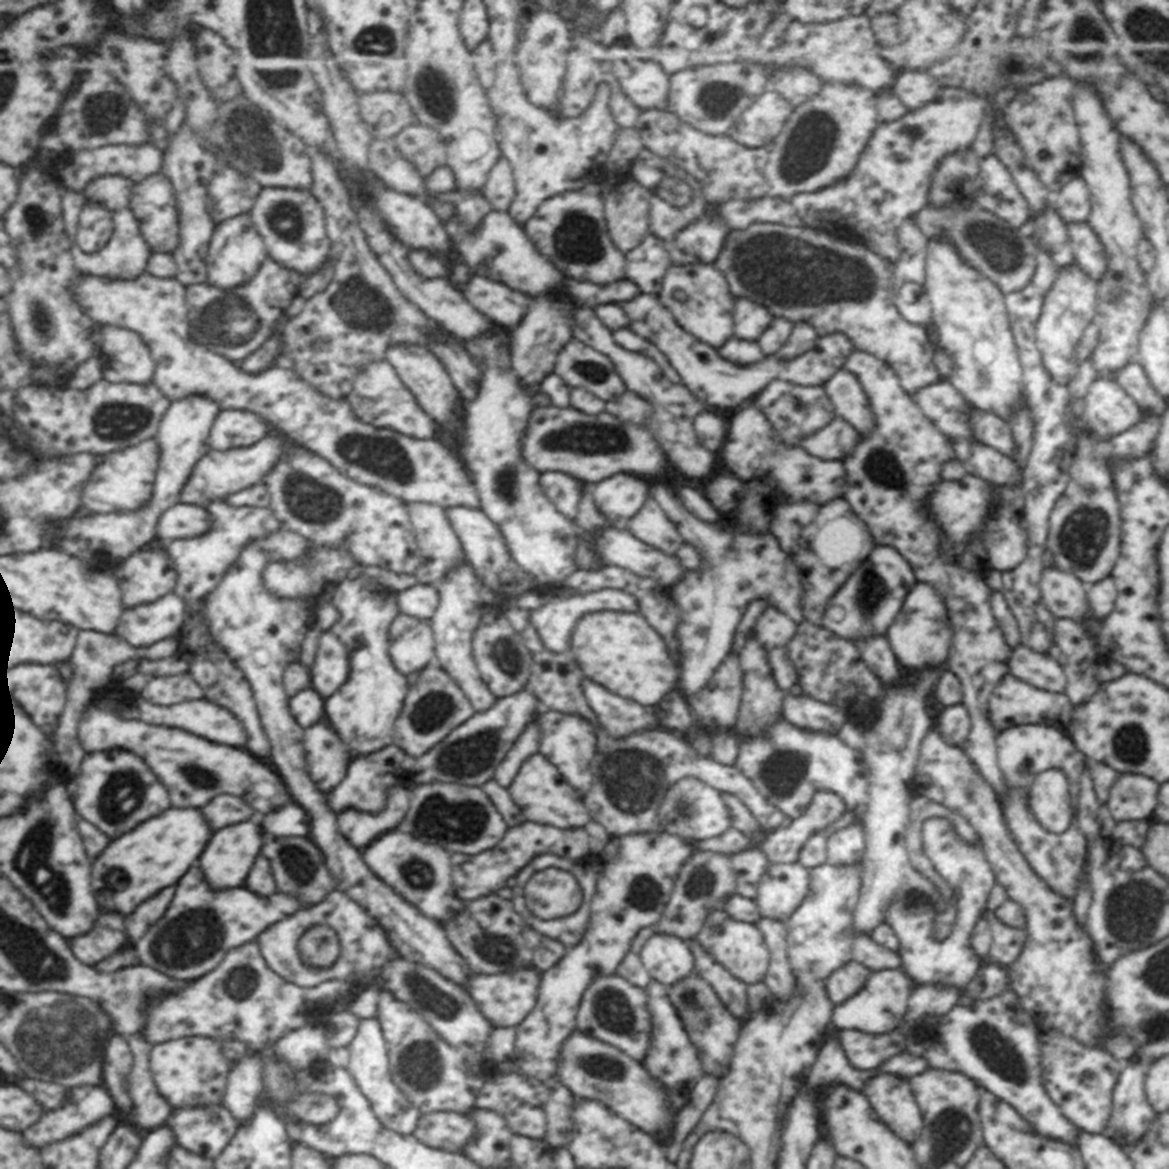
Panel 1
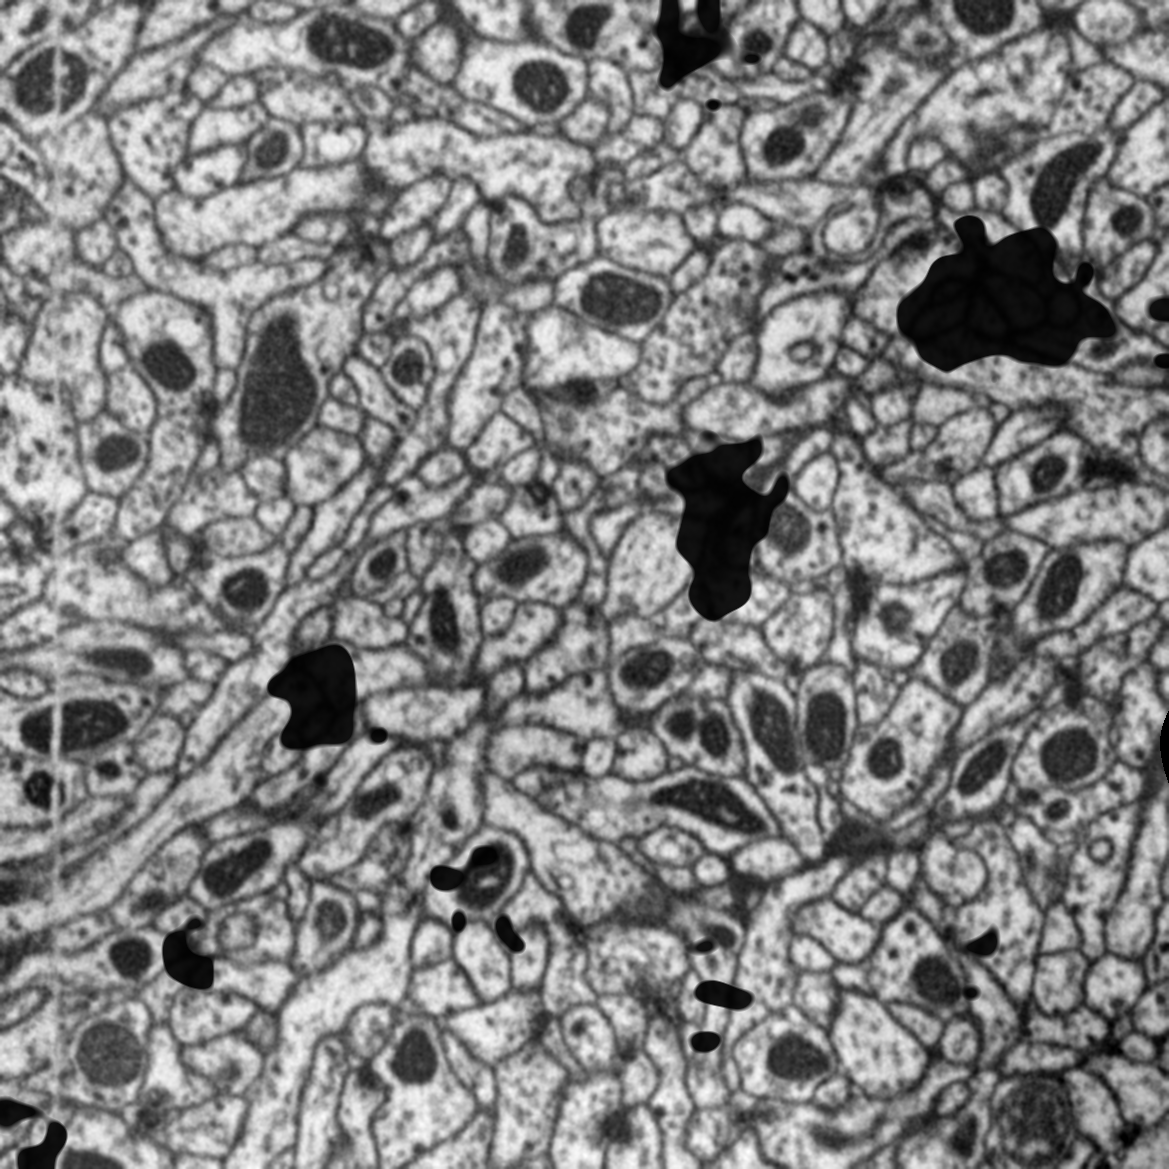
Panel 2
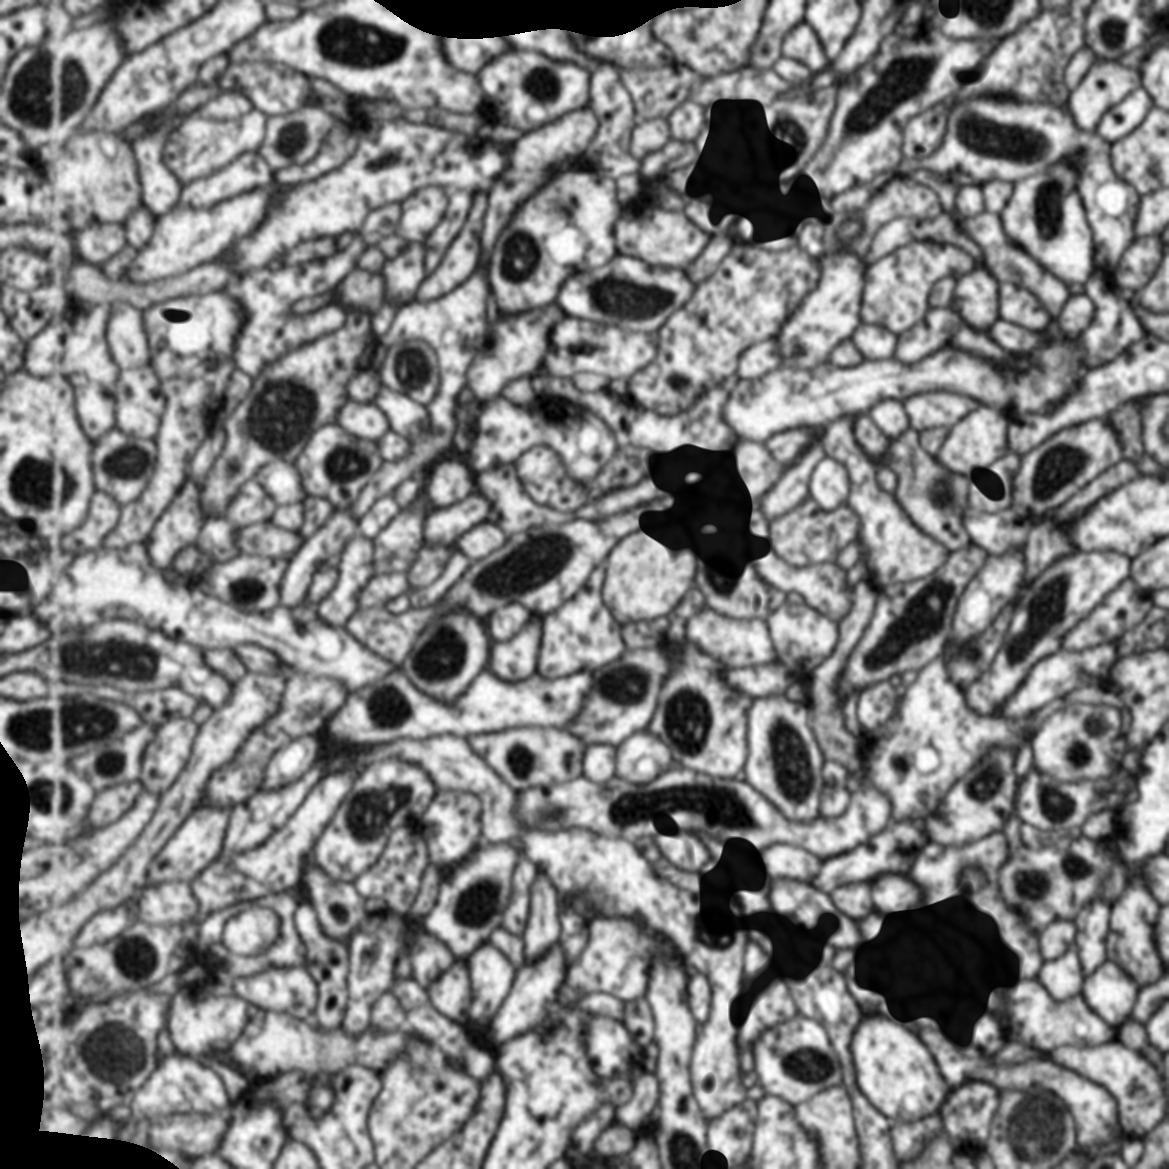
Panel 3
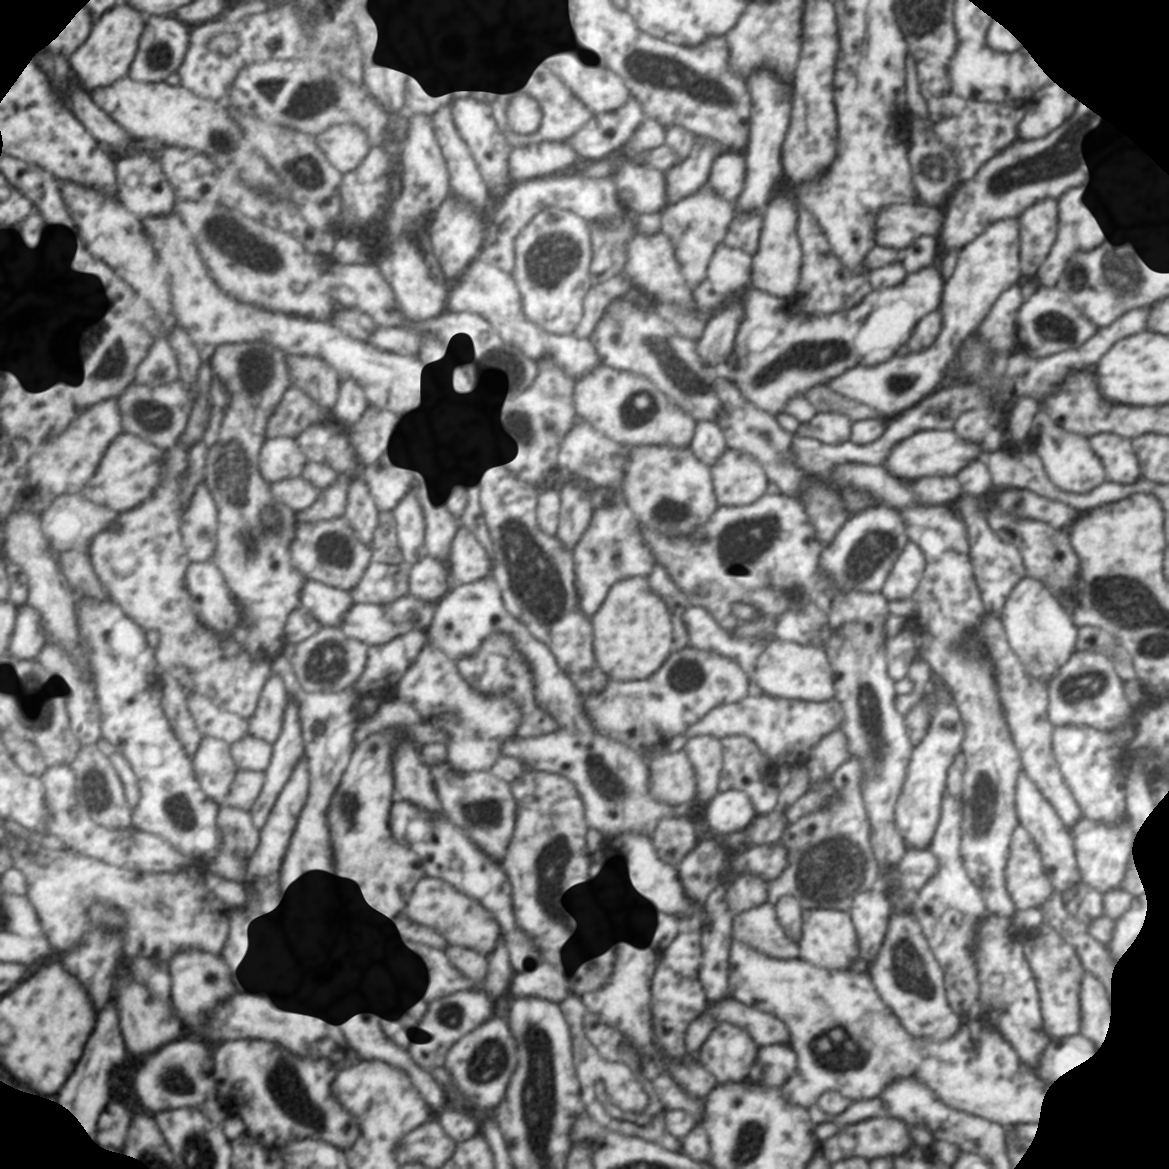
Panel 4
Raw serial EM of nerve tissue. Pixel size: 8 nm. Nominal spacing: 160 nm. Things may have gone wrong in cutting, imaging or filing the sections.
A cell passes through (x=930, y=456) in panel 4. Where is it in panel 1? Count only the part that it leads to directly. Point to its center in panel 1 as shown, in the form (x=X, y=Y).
(x=226, y=859)

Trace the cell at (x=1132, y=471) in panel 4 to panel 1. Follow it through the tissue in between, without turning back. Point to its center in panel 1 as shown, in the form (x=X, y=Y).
(x=151, y=910)

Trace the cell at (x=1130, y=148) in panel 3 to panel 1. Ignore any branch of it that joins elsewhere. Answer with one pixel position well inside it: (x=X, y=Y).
(x=1044, y=1166)

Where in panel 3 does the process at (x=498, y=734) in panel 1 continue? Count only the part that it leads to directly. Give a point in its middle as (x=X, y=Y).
(x=784, y=763)

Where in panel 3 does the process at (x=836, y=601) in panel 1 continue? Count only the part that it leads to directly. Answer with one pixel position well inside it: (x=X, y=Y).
(x=628, y=292)

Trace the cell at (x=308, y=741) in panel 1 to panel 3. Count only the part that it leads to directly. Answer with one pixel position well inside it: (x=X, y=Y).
(x=778, y=861)

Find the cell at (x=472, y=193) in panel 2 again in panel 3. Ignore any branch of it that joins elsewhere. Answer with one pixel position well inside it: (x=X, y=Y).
(x=461, y=203)

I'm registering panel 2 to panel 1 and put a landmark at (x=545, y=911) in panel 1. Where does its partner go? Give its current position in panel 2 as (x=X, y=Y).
(x=910, y=630)

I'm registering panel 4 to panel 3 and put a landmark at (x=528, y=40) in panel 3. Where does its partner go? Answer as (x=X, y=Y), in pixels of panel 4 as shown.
(x=218, y=992)

